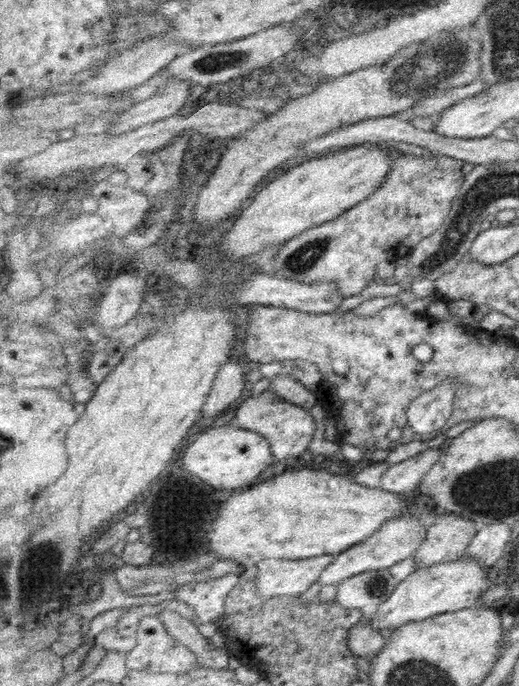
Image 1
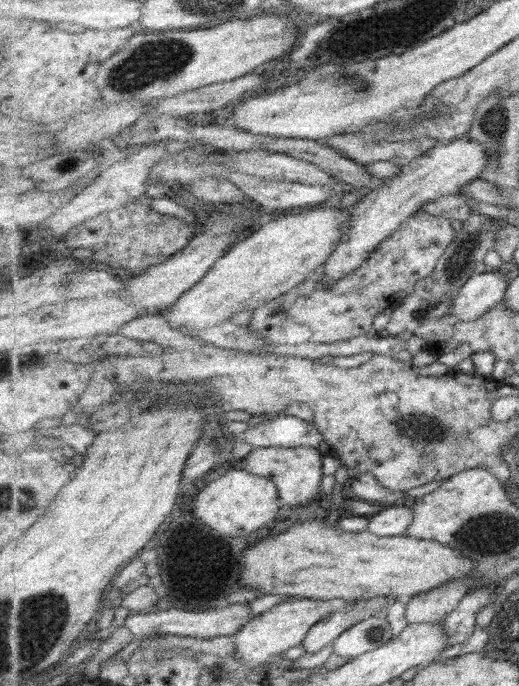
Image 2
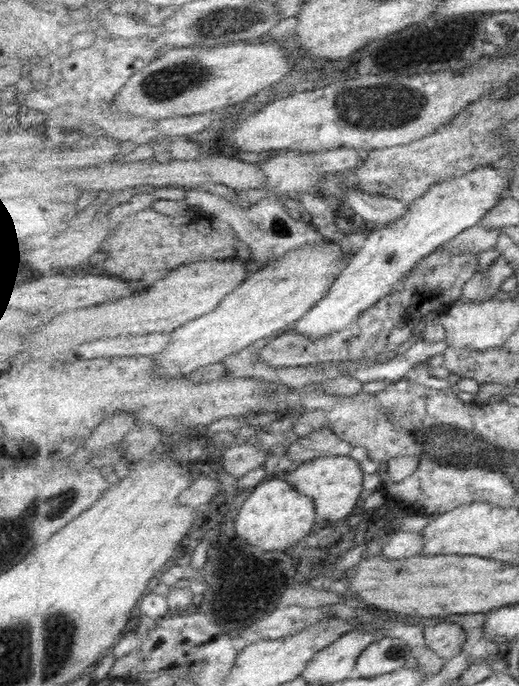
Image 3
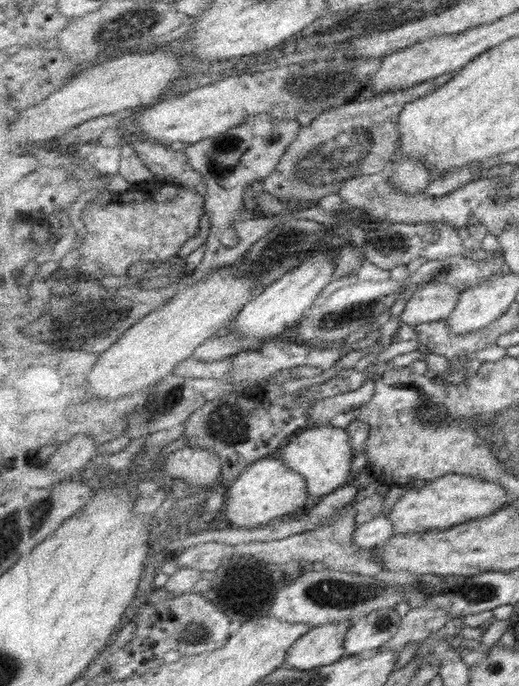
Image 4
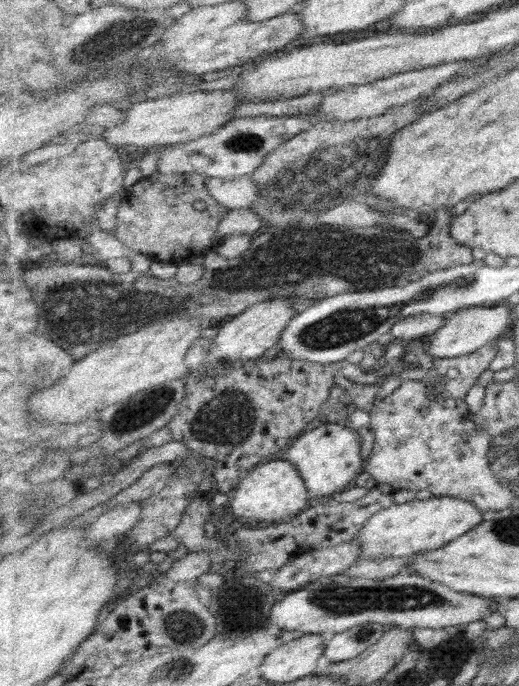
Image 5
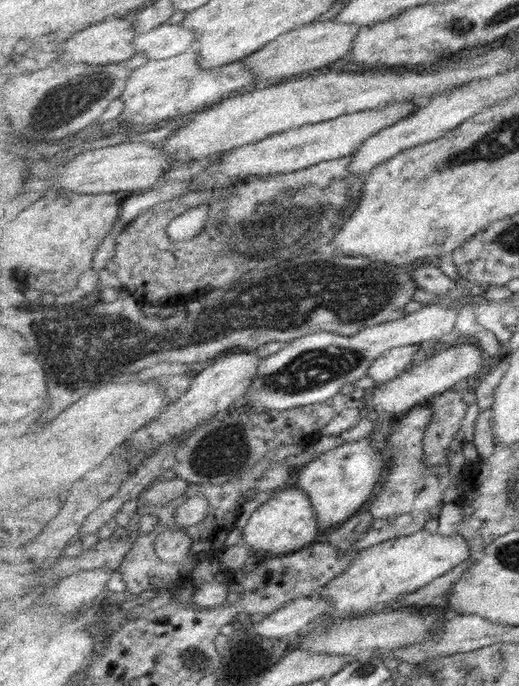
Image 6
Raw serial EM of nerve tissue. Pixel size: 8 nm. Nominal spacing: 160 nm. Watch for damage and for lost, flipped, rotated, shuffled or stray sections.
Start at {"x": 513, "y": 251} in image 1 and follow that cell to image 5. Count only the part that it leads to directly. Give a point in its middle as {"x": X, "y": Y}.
{"x": 421, "y": 325}

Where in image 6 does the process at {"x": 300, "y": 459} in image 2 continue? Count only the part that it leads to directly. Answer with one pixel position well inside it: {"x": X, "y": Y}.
{"x": 340, "y": 482}

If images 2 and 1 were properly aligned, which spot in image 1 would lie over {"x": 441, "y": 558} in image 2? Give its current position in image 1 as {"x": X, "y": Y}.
{"x": 442, "y": 515}

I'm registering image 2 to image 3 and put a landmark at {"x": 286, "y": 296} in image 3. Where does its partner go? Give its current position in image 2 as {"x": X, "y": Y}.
{"x": 252, "y": 282}

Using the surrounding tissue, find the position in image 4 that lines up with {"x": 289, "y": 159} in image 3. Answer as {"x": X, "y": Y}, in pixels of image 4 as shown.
{"x": 239, "y": 142}

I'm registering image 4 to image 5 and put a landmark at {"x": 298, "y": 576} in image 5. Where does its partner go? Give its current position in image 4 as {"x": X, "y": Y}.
{"x": 311, "y": 570}

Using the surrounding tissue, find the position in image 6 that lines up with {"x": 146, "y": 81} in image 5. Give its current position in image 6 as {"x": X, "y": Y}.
{"x": 132, "y": 121}

